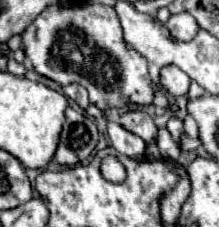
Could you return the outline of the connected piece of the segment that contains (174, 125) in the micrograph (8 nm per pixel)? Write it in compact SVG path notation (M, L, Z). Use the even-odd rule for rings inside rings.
M171 117L167 123L167 129L173 137L173 141L177 141L177 147L181 147L181 133L183 133L183 121L179 121L177 117Z

